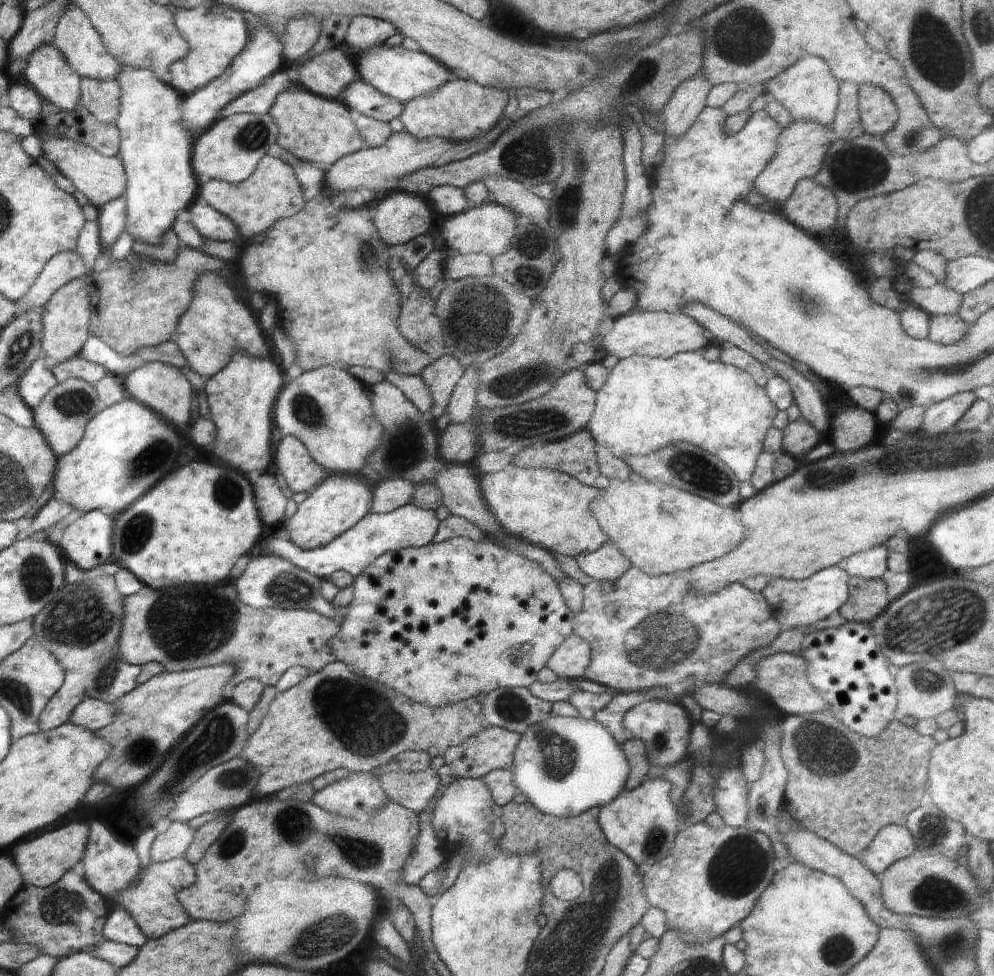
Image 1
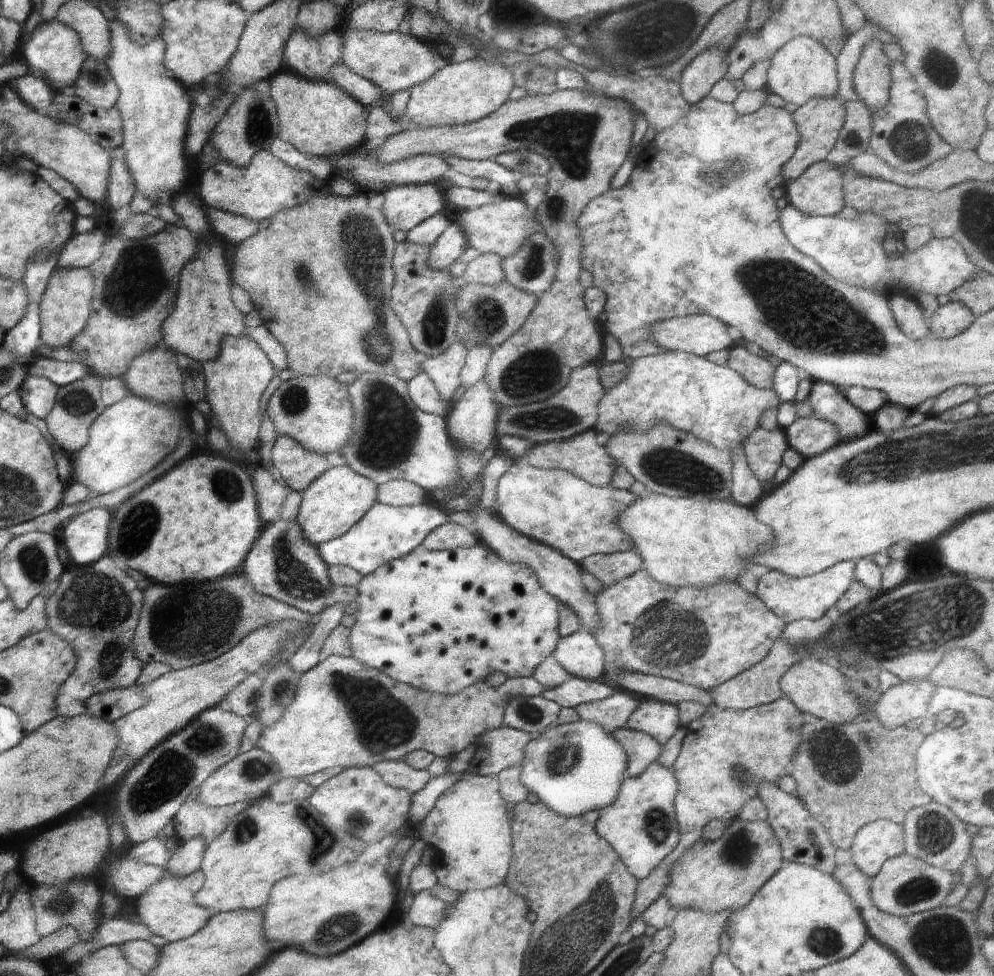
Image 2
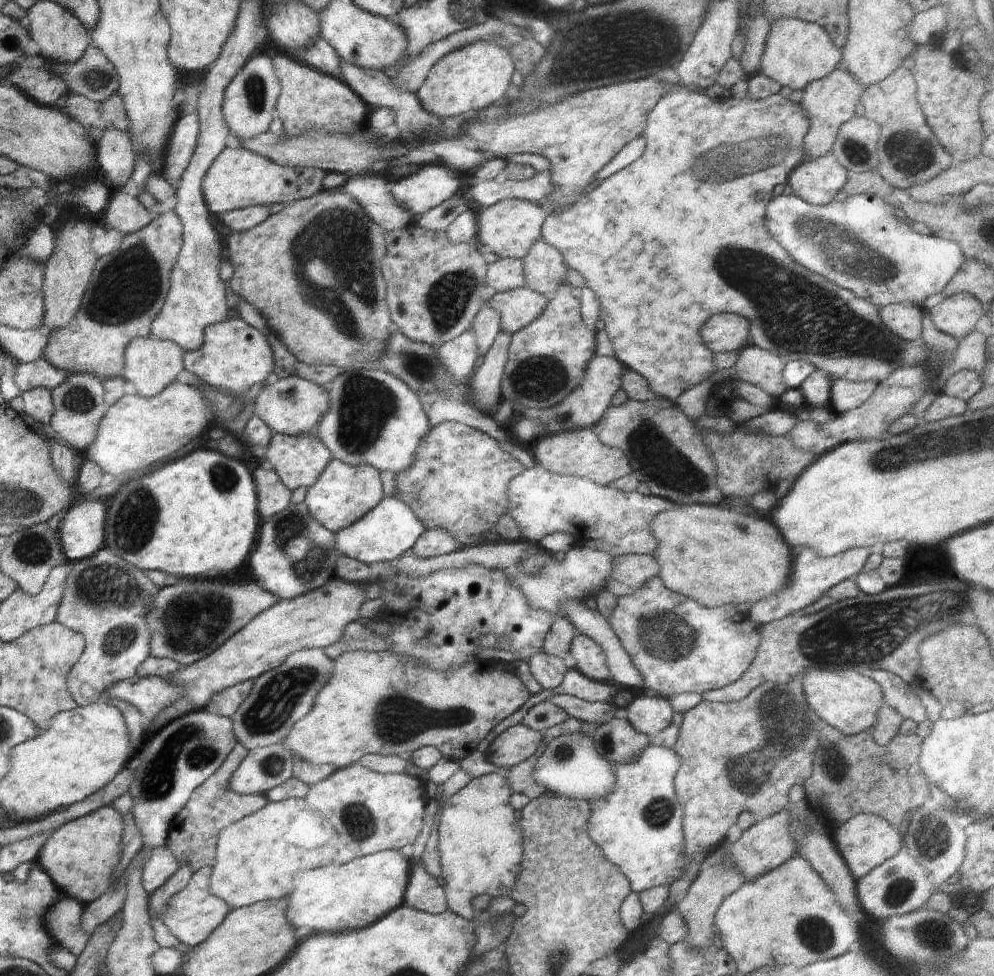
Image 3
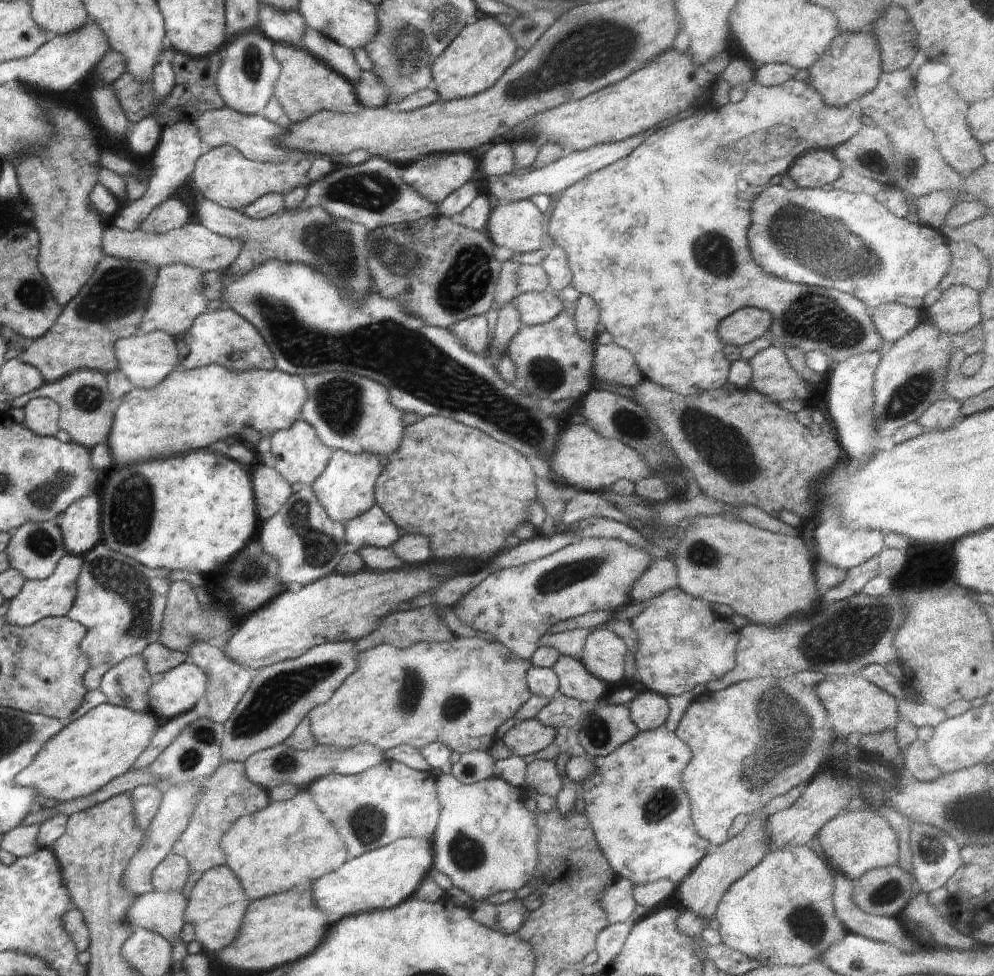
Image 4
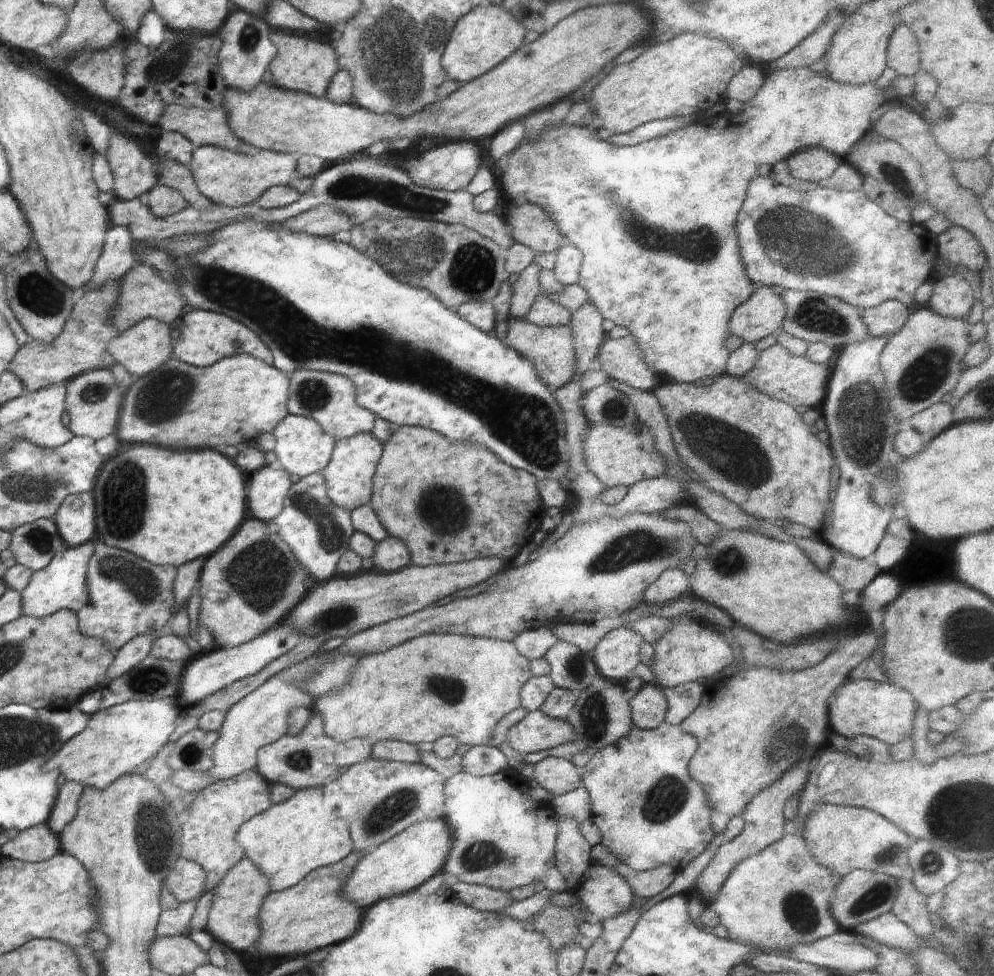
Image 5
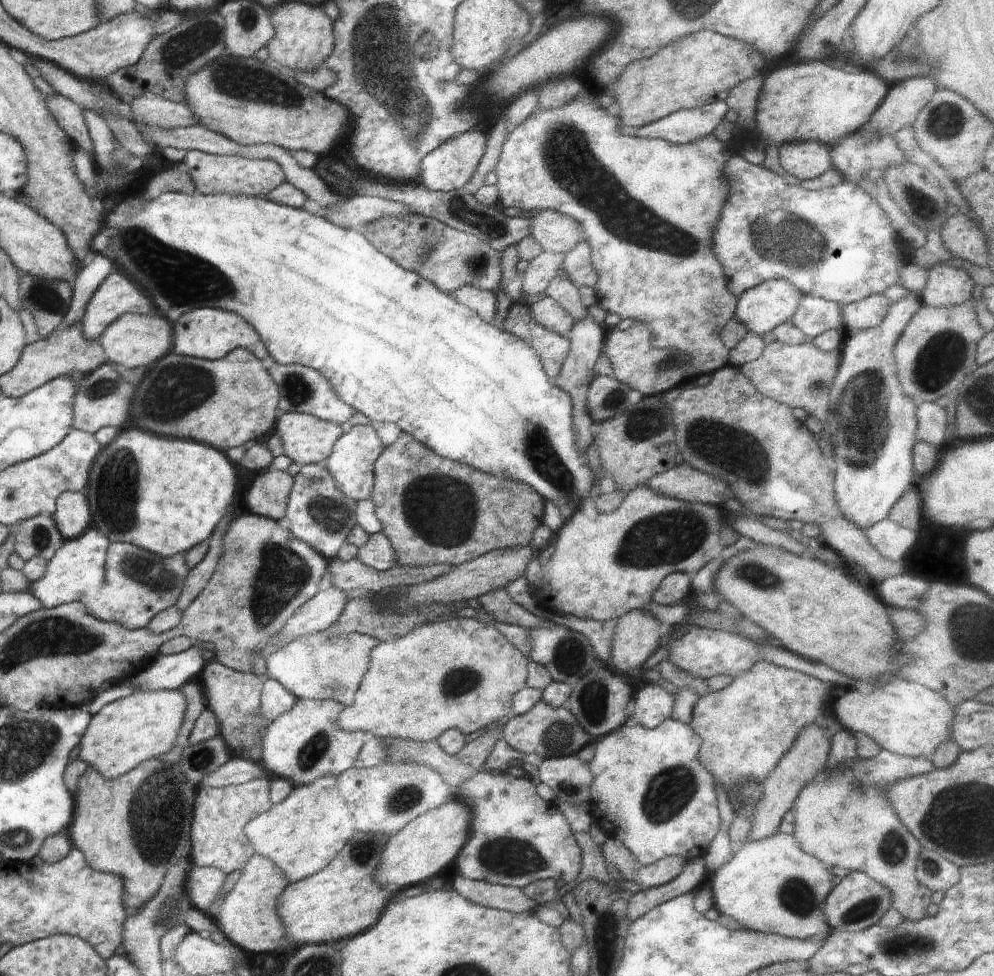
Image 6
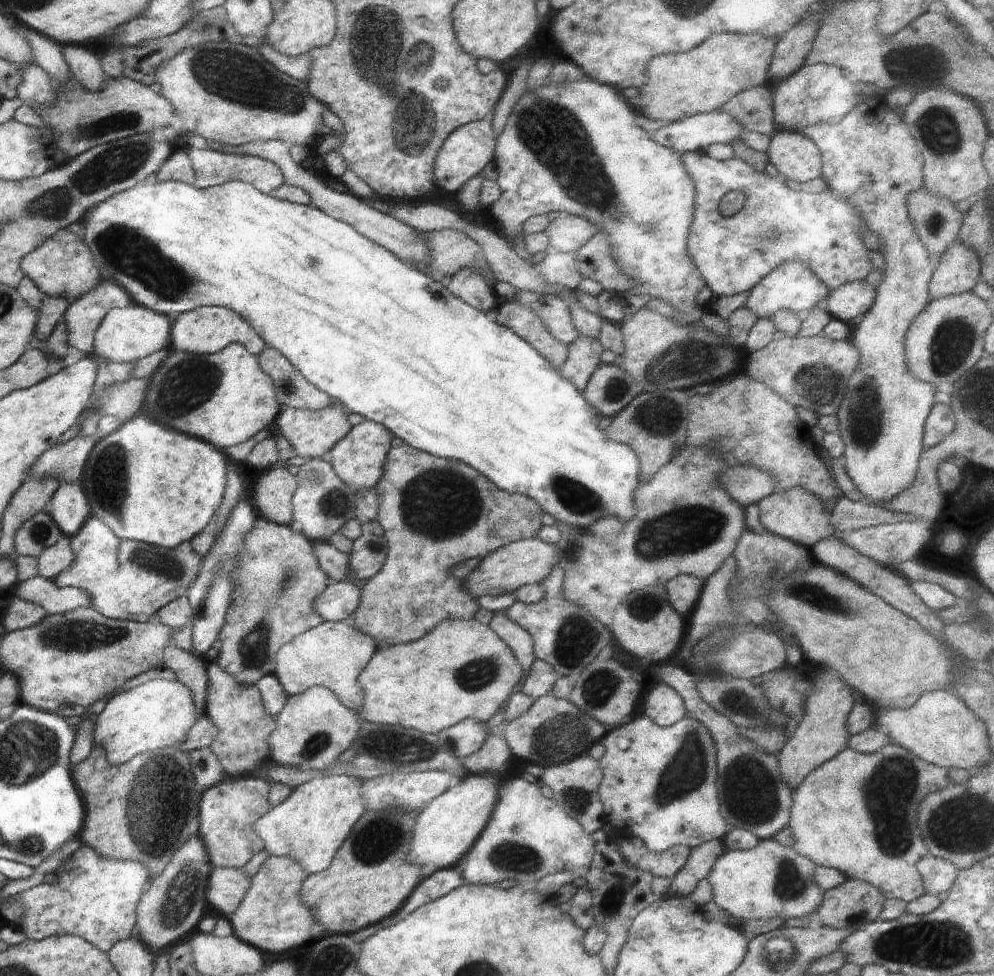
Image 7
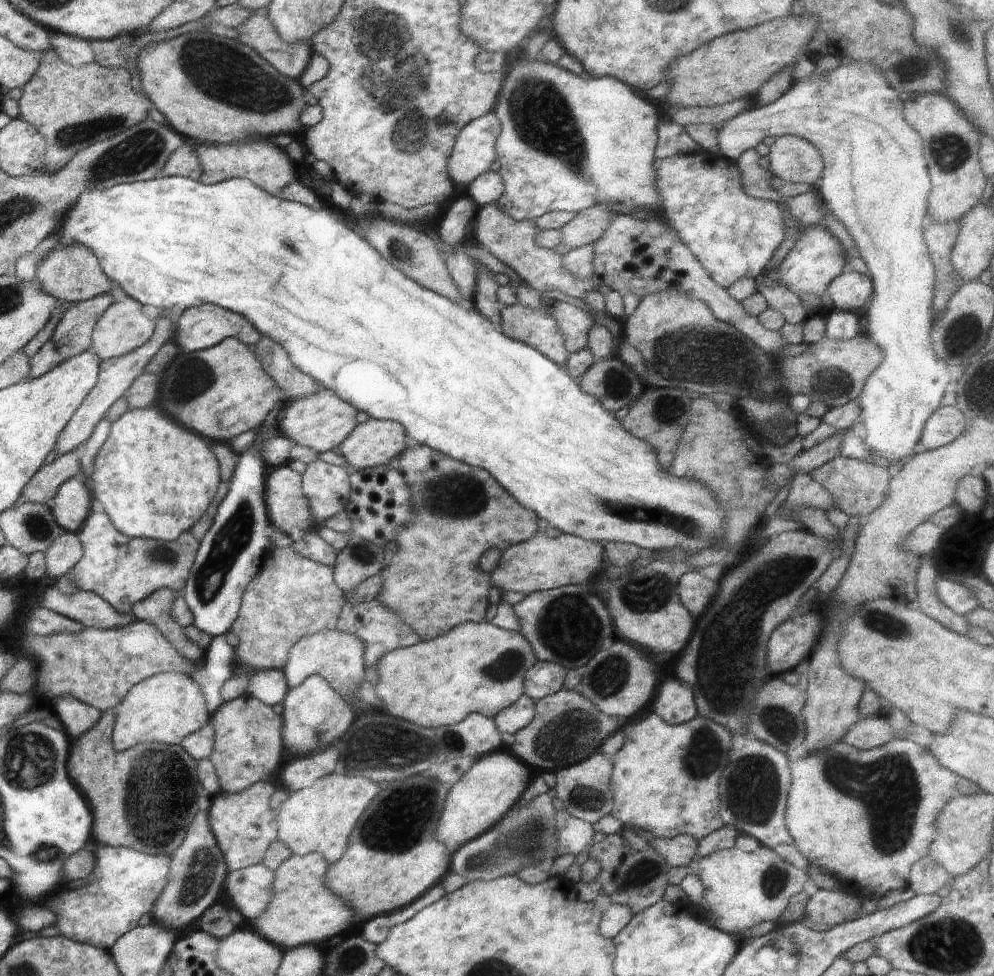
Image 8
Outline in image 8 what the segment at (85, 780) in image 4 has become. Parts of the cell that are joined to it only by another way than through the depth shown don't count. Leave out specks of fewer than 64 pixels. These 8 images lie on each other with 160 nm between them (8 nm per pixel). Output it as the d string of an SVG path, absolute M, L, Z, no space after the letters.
M166 671L144 679L131 688L116 708L116 716L120 718L120 724L116 724L116 748L124 750L140 742L180 745L188 735L207 726L210 716L206 703L200 684L186 673Z

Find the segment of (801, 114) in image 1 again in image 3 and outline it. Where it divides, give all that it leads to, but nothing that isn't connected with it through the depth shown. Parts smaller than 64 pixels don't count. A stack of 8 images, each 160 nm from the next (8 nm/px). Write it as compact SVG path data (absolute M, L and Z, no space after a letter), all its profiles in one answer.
M776 17L770 26L758 68L760 74L769 76L782 86L789 86L793 91L804 90L809 82L824 78L839 66L838 62L842 60L840 50L834 46L823 26L782 17Z

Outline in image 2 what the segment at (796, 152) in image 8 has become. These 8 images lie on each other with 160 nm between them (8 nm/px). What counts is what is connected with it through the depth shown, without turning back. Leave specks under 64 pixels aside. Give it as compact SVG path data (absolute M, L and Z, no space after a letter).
M828 160L812 164L800 178L784 185L790 205L810 216L836 216L844 208L843 172Z

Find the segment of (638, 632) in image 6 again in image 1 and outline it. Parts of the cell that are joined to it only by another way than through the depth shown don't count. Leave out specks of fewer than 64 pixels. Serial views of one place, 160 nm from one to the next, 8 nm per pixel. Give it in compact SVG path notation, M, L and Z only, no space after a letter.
M572 633L550 656L547 667L560 678L580 680L584 679L584 674L590 663L589 641Z

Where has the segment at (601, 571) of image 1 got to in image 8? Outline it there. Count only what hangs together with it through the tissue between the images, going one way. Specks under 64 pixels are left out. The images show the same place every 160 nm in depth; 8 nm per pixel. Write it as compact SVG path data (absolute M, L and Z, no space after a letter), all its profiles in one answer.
M690 569L680 577L678 596L684 608L687 608L691 616L696 618L704 612L706 604L714 600L719 586L719 582L705 577L698 570Z

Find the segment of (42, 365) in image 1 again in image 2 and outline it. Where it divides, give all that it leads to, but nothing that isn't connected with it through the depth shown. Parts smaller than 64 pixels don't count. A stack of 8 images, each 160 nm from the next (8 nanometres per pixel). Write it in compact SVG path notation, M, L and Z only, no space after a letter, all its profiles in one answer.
M28 375L18 392L27 413L44 420L55 408L59 387L48 378Z

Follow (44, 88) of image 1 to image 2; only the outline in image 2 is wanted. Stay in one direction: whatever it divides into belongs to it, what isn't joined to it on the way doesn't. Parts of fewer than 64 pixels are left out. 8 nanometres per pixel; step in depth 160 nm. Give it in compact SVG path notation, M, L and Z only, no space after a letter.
M57 18L48 19L37 26L22 46L19 54L21 59L30 68L38 70L54 92L72 92L72 86L76 84L83 62L86 59L76 30L62 24L62 21Z

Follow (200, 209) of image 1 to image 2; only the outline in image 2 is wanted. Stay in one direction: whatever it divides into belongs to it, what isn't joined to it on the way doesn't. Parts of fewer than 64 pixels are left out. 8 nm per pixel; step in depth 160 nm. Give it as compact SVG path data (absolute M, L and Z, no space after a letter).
M206 208L205 211L210 230L216 232L217 235L224 236L232 243L240 244L259 232L259 224L250 218L246 218L246 216L238 216L227 211L211 208Z

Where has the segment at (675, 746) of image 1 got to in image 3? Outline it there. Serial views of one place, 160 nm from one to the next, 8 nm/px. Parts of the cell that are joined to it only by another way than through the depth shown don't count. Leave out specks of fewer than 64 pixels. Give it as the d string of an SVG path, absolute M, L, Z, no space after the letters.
M638 696L627 706L627 719L642 734L656 736L673 719L674 711L667 697Z

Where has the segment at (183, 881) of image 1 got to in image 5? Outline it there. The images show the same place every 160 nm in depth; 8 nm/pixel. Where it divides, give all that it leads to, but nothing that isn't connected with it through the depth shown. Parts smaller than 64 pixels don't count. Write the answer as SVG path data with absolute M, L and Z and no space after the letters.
M244 857L240 864L236 864L224 874L220 884L214 888L214 897L208 912L207 932L222 947L232 952L240 953L251 946L255 948L260 940L258 912L266 894L271 894L268 878L256 864L252 864L252 860Z

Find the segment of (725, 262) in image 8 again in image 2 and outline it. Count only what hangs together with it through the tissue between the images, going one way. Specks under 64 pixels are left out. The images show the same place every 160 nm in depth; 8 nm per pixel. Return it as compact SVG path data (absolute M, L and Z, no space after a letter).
M792 205L780 211L780 228L798 252L812 258L829 276L872 290L906 290L910 294L922 292L938 297L950 295L978 273L976 266L966 258L956 240L932 238L918 250L904 250L904 254L886 254L882 246L884 220L878 214L864 212L858 220L845 220L838 216L810 216Z

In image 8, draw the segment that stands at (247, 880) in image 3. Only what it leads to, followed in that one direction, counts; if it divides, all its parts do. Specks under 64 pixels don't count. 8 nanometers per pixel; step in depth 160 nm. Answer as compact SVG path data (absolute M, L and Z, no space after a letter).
M336 772L316 779L299 791L290 791L289 797L274 811L280 832L278 840L282 840L298 856L320 853L326 862L336 862L344 856L352 829L378 792L380 786L369 778Z

